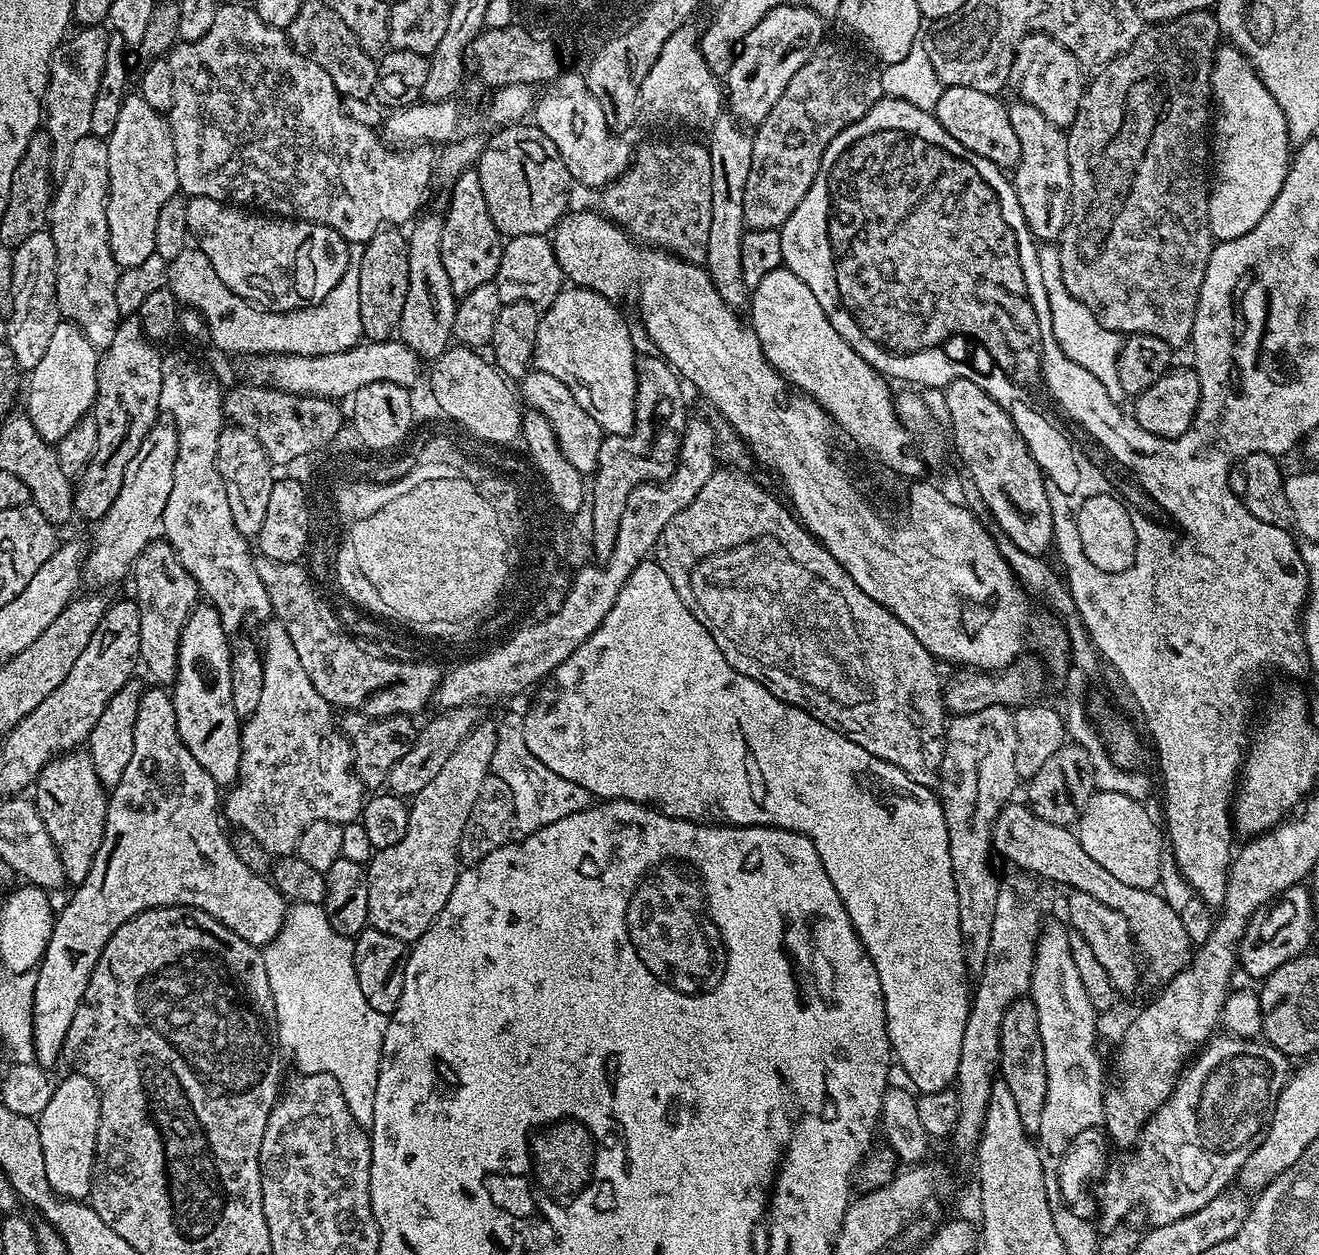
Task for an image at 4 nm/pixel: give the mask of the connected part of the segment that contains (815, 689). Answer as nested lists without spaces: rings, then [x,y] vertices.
[[[718,470],[710,478],[710,482],[706,482],[706,486],[698,490],[698,498],[694,498],[690,506],[686,506],[681,512],[674,514],[674,518],[670,518],[666,530],[662,530],[656,543],[654,559],[662,566],[662,570],[666,570],[674,590],[678,590],[678,598],[682,598],[682,602],[695,614],[698,622],[706,626],[714,642],[718,642],[718,650],[722,650],[726,662],[730,662],[734,670],[754,678],[782,702],[806,710],[823,724],[839,728],[843,736],[849,736],[854,742],[858,742],[862,750],[898,766],[898,770],[902,770],[914,782],[935,789],[940,782],[946,731],[944,693],[940,672],[936,669],[938,667],[936,657],[928,653],[926,646],[922,646],[922,642],[918,642],[918,638],[914,638],[914,634],[910,634],[908,627],[898,622],[898,618],[890,610],[874,602],[870,594],[862,594],[861,588],[854,583],[854,578],[850,578],[850,574],[846,574],[846,570],[842,570],[842,566],[834,562],[832,555],[809,534],[808,529],[795,515],[783,503],[781,504],[758,481],[743,476],[740,470]]]

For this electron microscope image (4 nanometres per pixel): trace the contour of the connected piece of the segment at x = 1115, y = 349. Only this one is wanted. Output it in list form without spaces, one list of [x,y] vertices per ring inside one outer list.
[[[1044,242],[1039,245],[1037,252],[1039,254],[1039,265],[1042,269],[1042,282],[1046,288],[1047,300],[1050,302],[1052,333],[1055,335],[1056,341],[1062,345],[1064,352],[1072,361],[1090,371],[1102,382],[1112,401],[1123,405],[1128,397],[1122,390],[1122,382],[1118,379],[1119,335],[1101,326],[1086,305],[1072,299],[1062,278],[1059,247],[1055,243]]]

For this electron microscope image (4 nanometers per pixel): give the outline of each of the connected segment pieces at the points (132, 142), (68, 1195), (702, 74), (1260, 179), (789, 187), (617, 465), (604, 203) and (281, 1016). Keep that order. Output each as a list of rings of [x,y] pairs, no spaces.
[[[129,94],[124,97],[122,110],[118,113],[118,123],[106,137],[106,143],[110,158],[110,186],[106,206],[110,250],[114,254],[114,262],[120,265],[121,269],[126,269],[139,266],[144,259],[156,255],[154,230],[158,226],[158,213],[172,196],[177,195],[180,187],[174,154],[174,134],[169,117],[165,113],[154,110],[154,106],[150,106],[140,95]]]
[[[68,1074],[64,1081],[52,1090],[52,1101],[38,1117],[42,1140],[42,1157],[46,1162],[46,1176],[49,1185],[65,1200],[83,1201],[92,1191],[92,1167],[96,1161],[96,1139],[100,1121],[100,1092],[90,1078],[79,1074]]]
[[[685,23],[662,46],[662,54],[650,66],[646,78],[640,87],[640,102],[643,111],[653,112],[656,116],[665,116],[668,120],[677,120],[680,124],[689,124],[692,128],[707,130],[722,115],[722,84],[717,73],[710,70],[700,52],[700,32]]]
[[[1231,46],[1217,47],[1213,55],[1212,99],[1214,123],[1210,128],[1210,160],[1214,165],[1214,175],[1210,180],[1208,217],[1210,230],[1217,241],[1233,240],[1242,238],[1242,234],[1250,234],[1250,230],[1262,222],[1262,214],[1270,210],[1274,198],[1278,198],[1282,190],[1290,163],[1288,123],[1282,106],[1278,106],[1274,94],[1270,94],[1252,63],[1243,52]]]
[[[821,43],[815,54],[804,63],[802,70],[790,78],[790,86],[782,90],[782,98],[774,102],[774,110],[755,129],[752,136],[752,161],[750,178],[746,178],[746,198],[742,198],[744,223],[748,228],[758,230],[781,229],[794,214],[798,202],[806,198],[810,186],[820,169],[822,154],[826,146],[846,126],[858,122],[885,95],[881,77],[864,60],[851,56],[844,48],[836,44]]]
[[[638,426],[638,432],[634,433],[634,438],[629,436],[610,436],[605,435],[602,442],[602,450],[598,450],[598,466],[596,471],[590,480],[590,499],[592,501],[592,509],[594,510],[594,530],[592,531],[591,543],[593,545],[598,544],[601,549],[611,549],[612,543],[608,541],[608,526],[610,526],[610,532],[613,532],[616,536],[618,534],[618,518],[622,518],[622,510],[626,510],[626,502],[630,498],[630,494],[635,490],[638,485],[646,484],[649,482],[659,482],[662,480],[662,472],[670,475],[670,466],[676,466],[676,460],[673,456],[670,456],[668,460],[660,458],[658,454],[658,436],[660,432],[654,432],[650,430],[650,438],[644,438],[644,432],[640,432]]]
[[[656,140],[637,147],[632,163],[619,178],[605,184],[599,196],[603,215],[623,228],[633,240],[663,248],[692,264],[703,265],[710,246],[710,154],[703,143],[691,144],[684,140],[681,144],[667,144],[664,140]]]
[[[292,904],[287,909],[282,930],[263,949],[264,961],[266,962],[266,978],[270,986],[270,994],[274,998],[274,1010],[276,1011],[276,1022],[274,1025],[274,1036],[279,1047],[288,1052],[296,1059],[299,1071],[304,1074],[318,1074],[325,1072],[330,1074],[342,1086],[342,1098],[346,1098],[346,1106],[350,1106],[350,1114],[359,1122],[361,1128],[371,1129],[374,1122],[374,1090],[378,1090],[378,1074],[380,1073],[380,1059],[382,1058],[382,1042],[388,1029],[388,1020],[385,1013],[374,1010],[370,1002],[366,1002],[366,997],[362,995],[362,986],[358,986],[358,978],[354,970],[354,950],[353,941],[349,937],[338,934],[334,926],[330,926],[330,918],[326,918],[323,907],[318,904]]]

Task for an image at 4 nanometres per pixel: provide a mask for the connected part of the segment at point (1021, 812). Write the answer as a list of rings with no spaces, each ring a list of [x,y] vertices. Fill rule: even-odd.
[[[1016,803],[1005,804],[992,824],[993,849],[1020,868],[1029,868],[1048,880],[1069,884],[1069,889],[1090,894],[1098,898],[1098,902],[1110,906],[1110,910],[1118,910],[1128,919],[1132,939],[1136,941],[1138,956],[1146,972],[1148,967],[1149,974],[1159,982],[1167,982],[1177,976],[1191,960],[1194,943],[1188,937],[1183,918],[1159,896],[1159,891],[1126,886],[1126,882],[1114,878],[1114,874],[1098,866],[1098,862],[1094,862],[1094,858],[1082,850],[1071,827],[1042,822],[1042,818],[1038,818],[1038,814],[1034,814],[1027,803]]]

